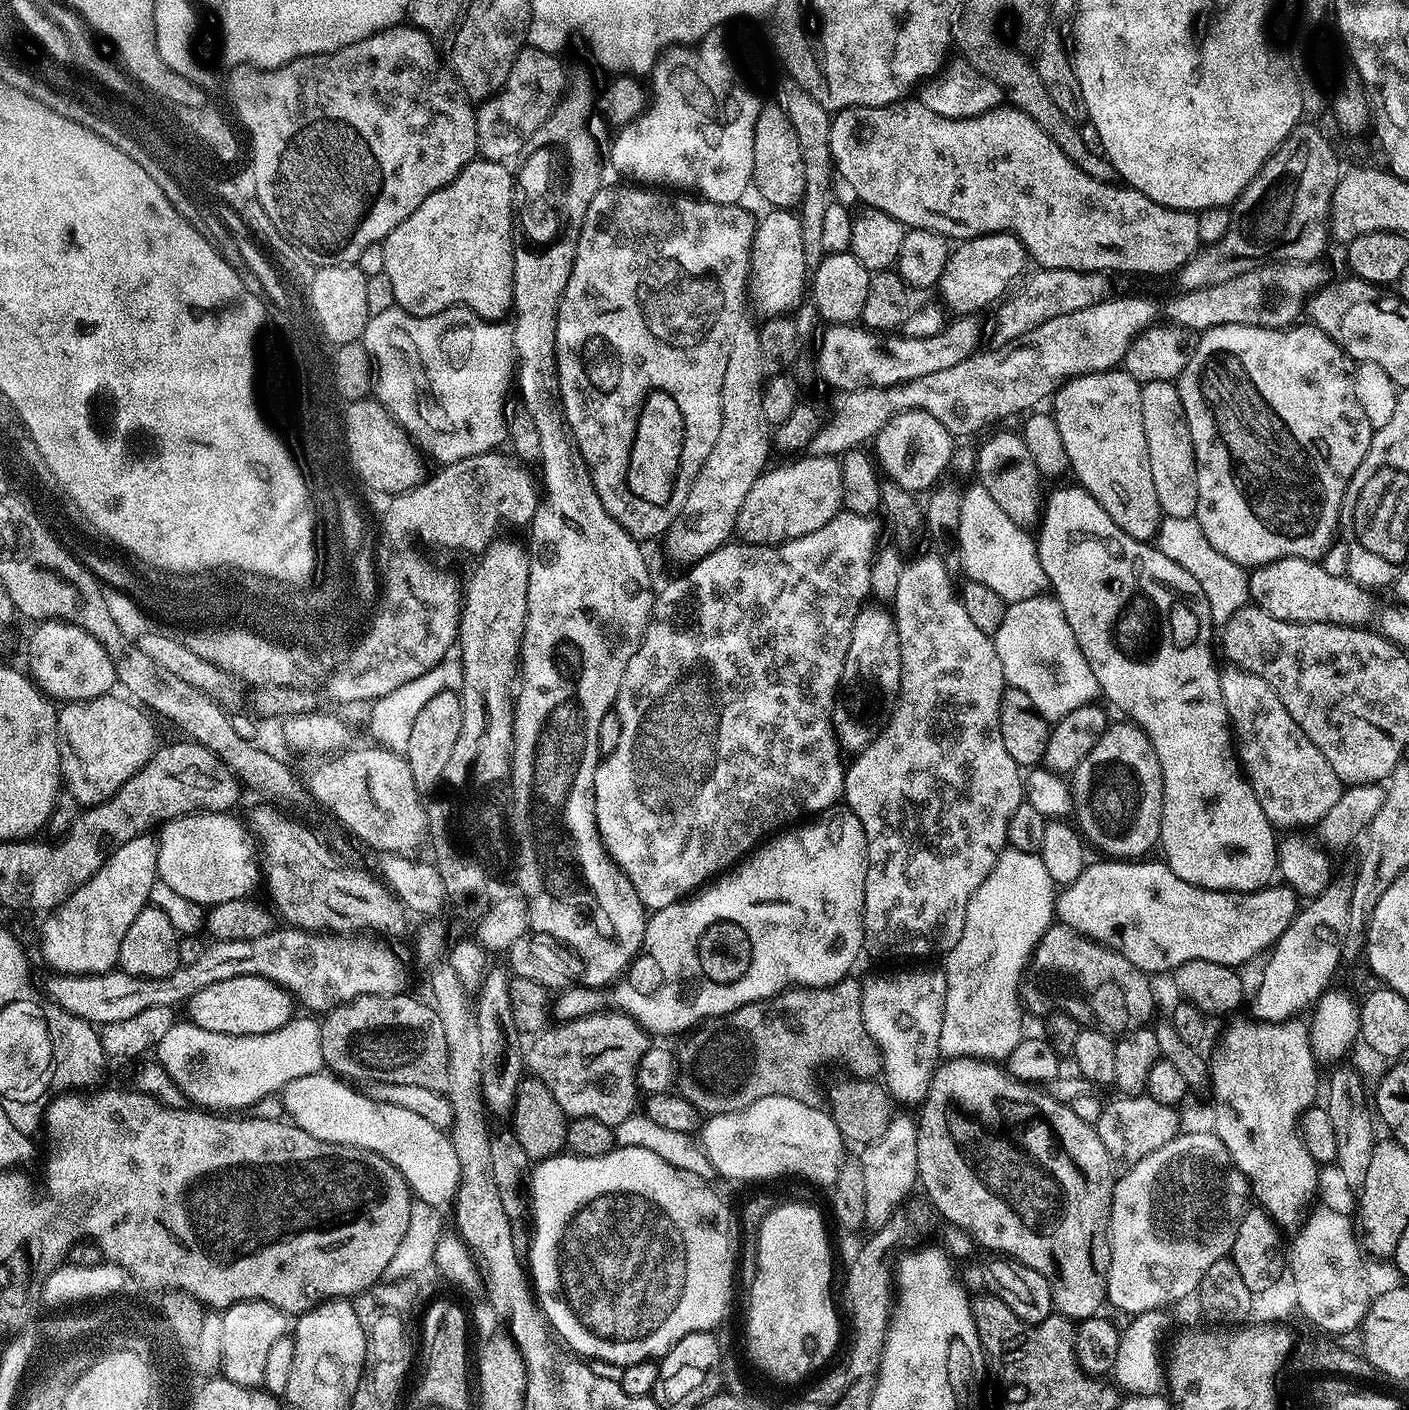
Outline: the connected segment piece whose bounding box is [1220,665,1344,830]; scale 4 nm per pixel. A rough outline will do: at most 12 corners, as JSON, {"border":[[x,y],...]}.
{"border":[[1221,671],[1241,771],[1271,823],[1319,825],[1344,785],[1268,682]]}

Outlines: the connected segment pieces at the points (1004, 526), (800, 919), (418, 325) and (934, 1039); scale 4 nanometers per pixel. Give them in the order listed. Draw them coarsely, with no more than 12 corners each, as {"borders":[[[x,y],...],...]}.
{"borders":[[[963,489],[967,579],[1008,604],[1049,587],[1033,533]],[[847,806],[657,908],[626,969],[645,1032],[687,1033],[864,947]],[[369,316],[374,396],[449,466],[499,449],[512,324]],[[943,969],[861,981],[897,1103],[923,1103],[941,1055]]]}

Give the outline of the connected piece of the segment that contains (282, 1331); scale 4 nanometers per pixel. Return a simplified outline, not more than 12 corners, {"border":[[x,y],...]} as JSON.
{"border":[[261,1300],[223,1309],[223,1379],[258,1388],[289,1335],[289,1313]]}

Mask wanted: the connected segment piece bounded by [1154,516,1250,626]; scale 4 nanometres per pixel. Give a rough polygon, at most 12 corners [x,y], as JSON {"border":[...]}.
{"border":[[1164,516],[1154,544],[1190,574],[1213,625],[1249,603],[1249,573],[1195,518]]}

